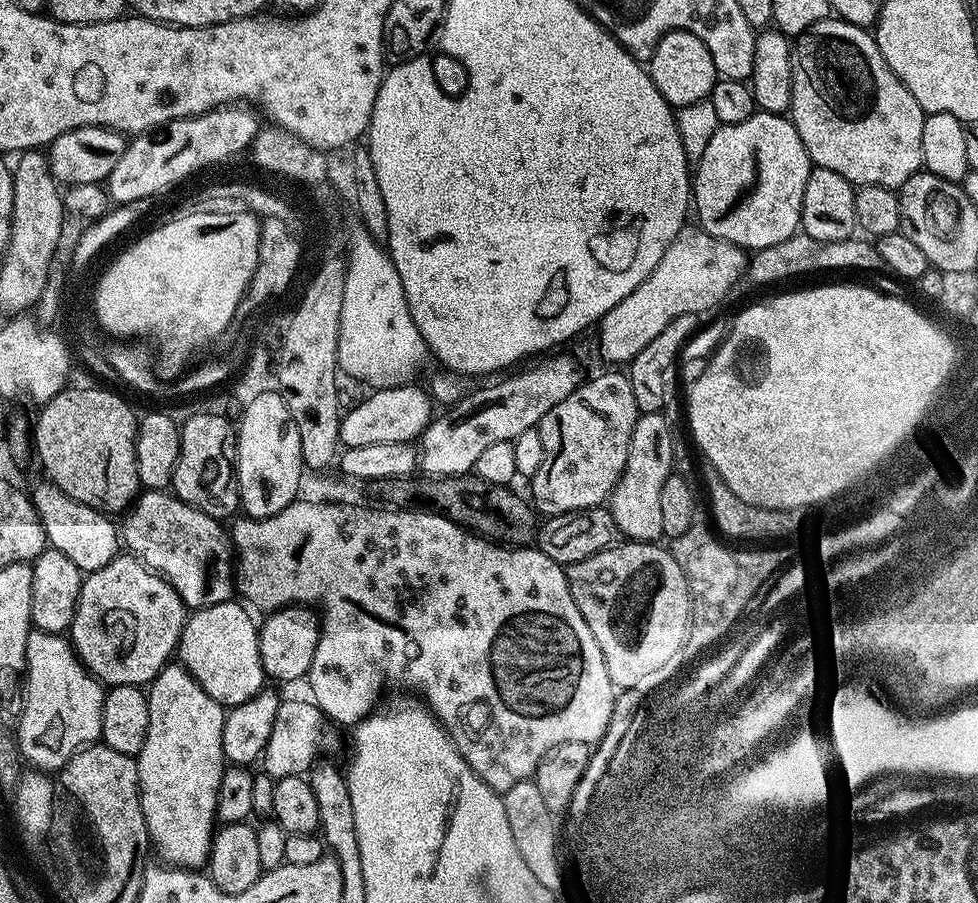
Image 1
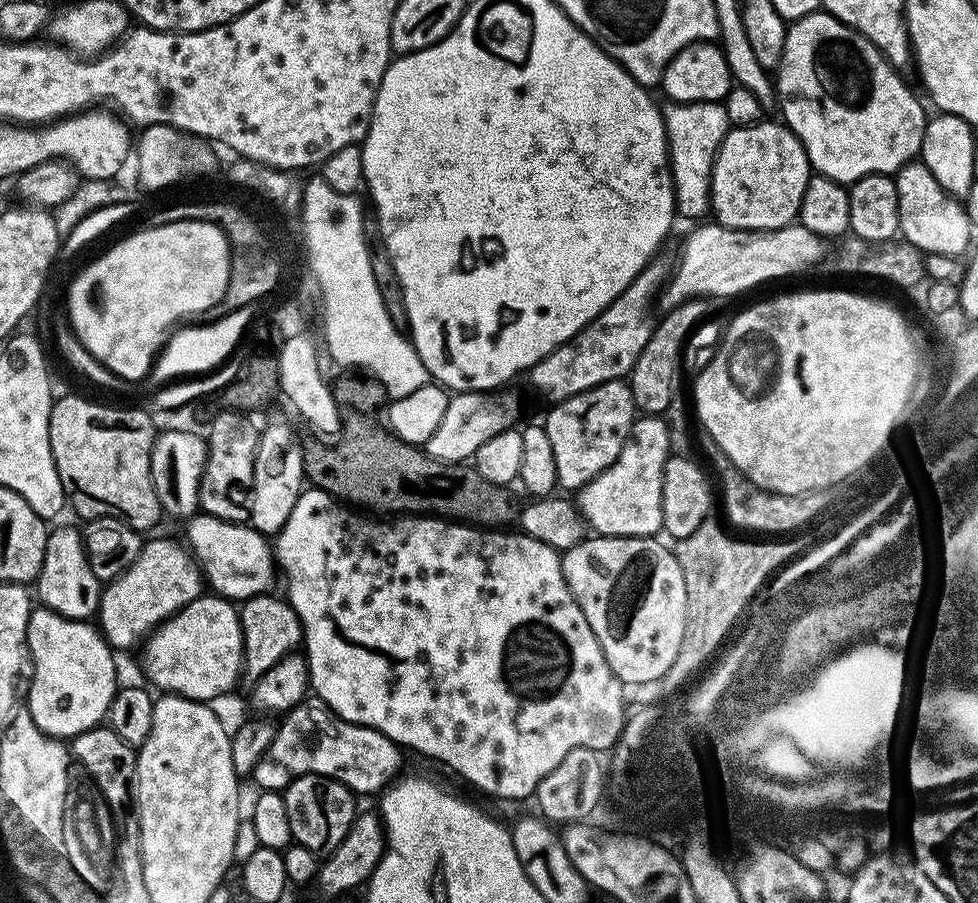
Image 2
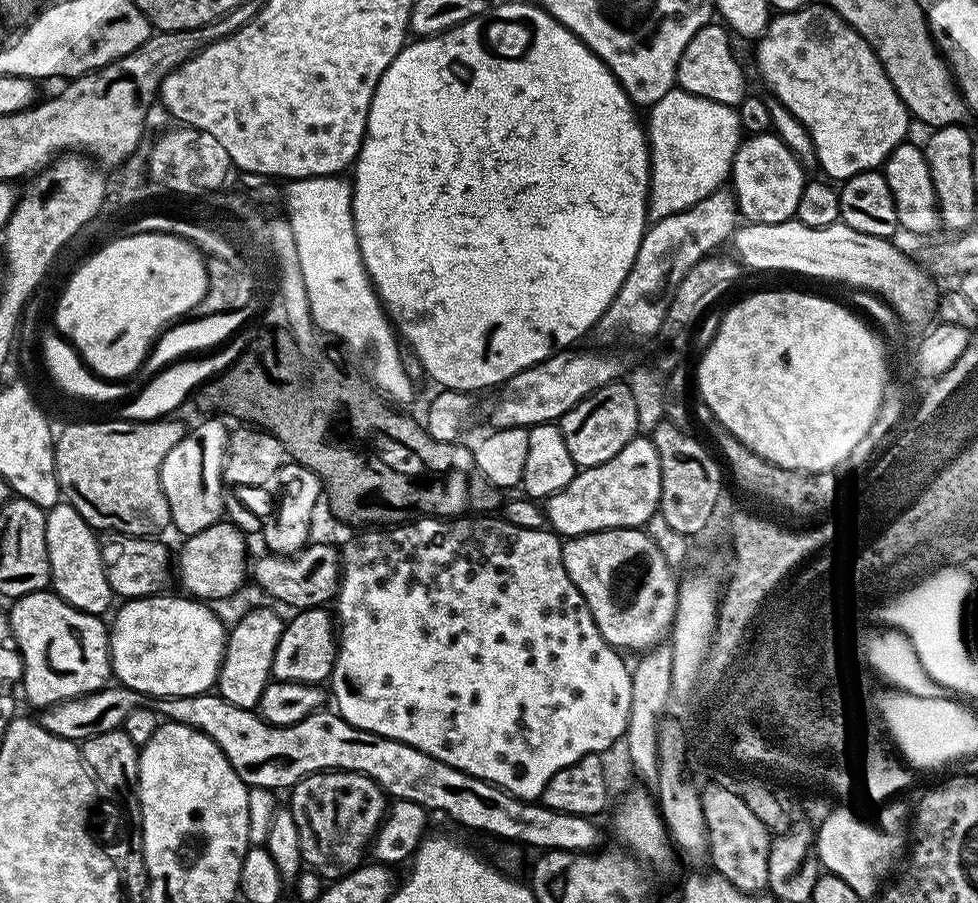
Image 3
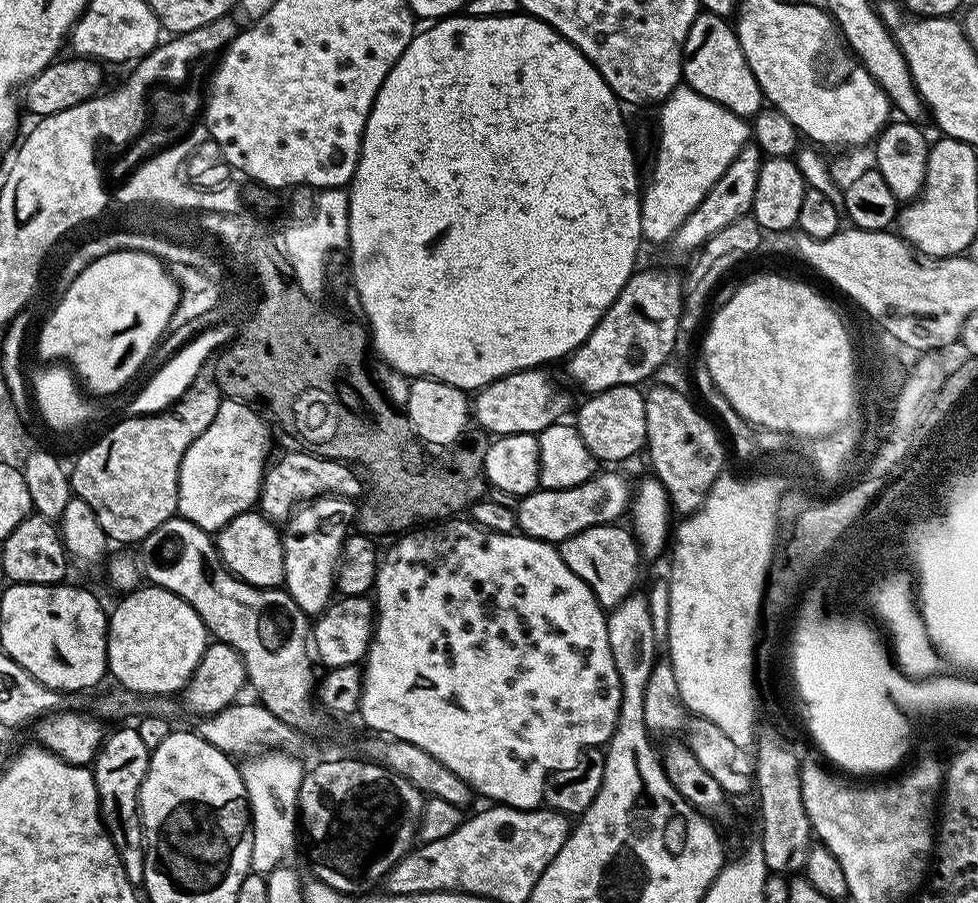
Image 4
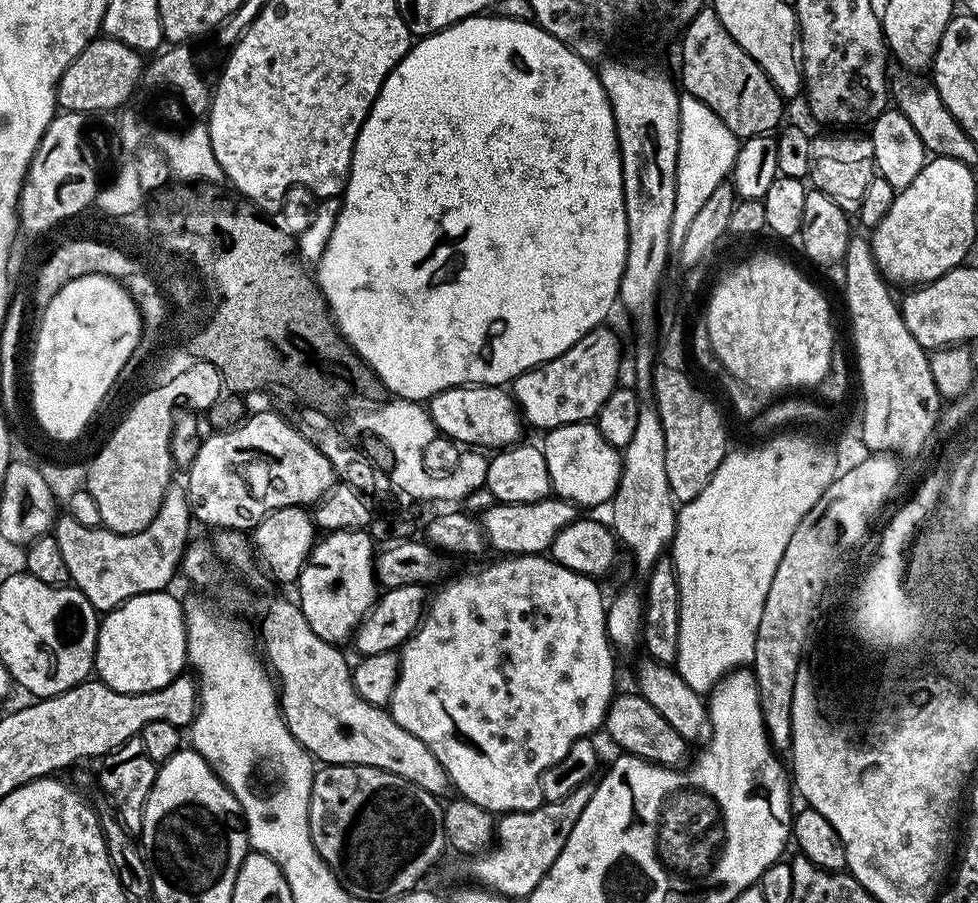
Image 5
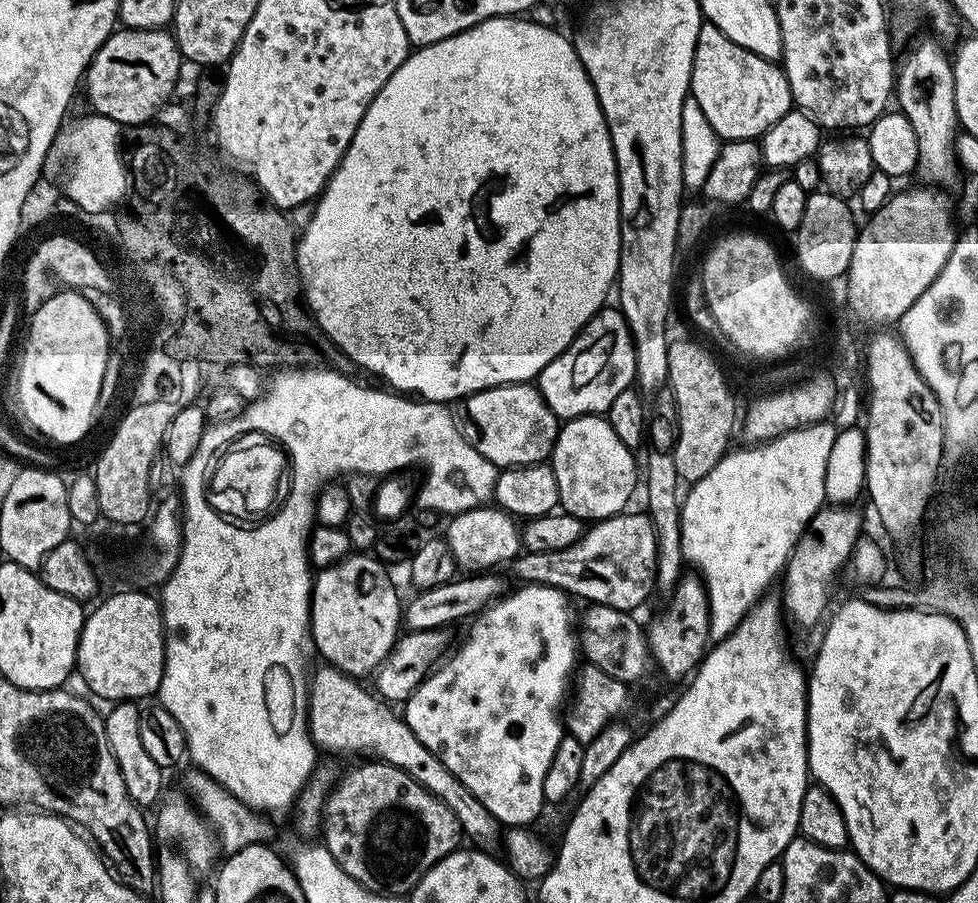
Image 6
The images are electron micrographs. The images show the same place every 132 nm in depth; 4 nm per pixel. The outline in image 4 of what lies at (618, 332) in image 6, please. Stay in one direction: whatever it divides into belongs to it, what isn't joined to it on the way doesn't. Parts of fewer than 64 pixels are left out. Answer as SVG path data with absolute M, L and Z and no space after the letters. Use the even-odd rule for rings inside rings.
M543 367L506 374L475 393L476 398L474 396L471 401L471 415L475 422L477 420L480 423L477 425L493 437L523 432L538 434L551 424L561 423L567 417L564 415L573 411L573 393L567 387L564 388L559 388L555 378Z

